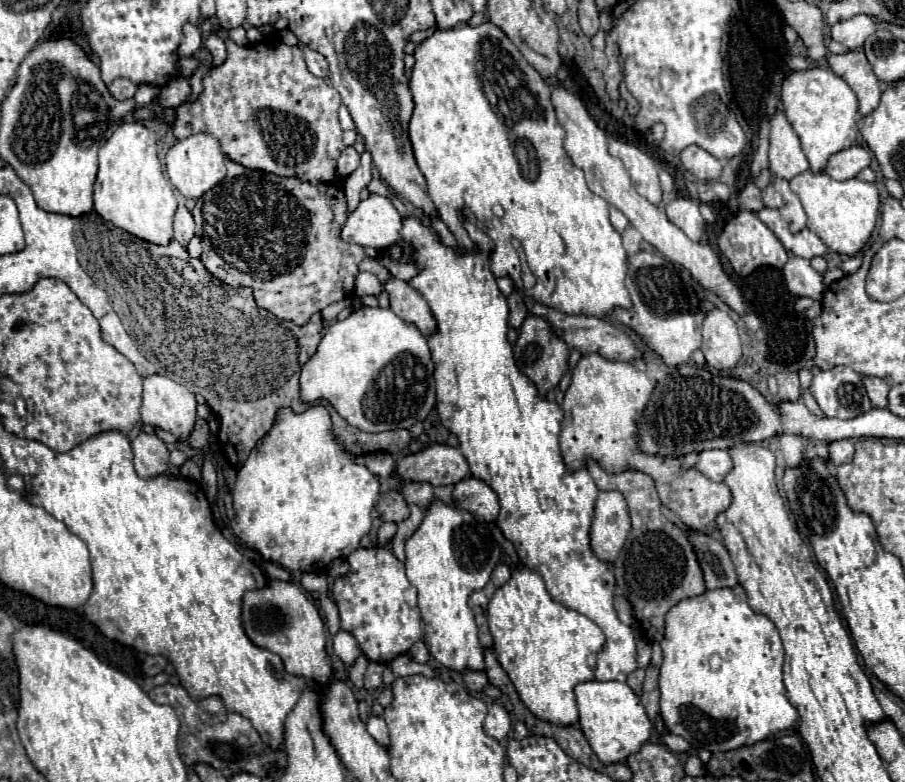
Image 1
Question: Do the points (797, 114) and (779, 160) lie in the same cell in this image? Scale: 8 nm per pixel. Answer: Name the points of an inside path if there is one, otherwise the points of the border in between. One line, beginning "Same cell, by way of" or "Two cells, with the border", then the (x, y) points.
Two cells, with the border (783, 111), (790, 125), (800, 138), (802, 149), (810, 162), (810, 170)

